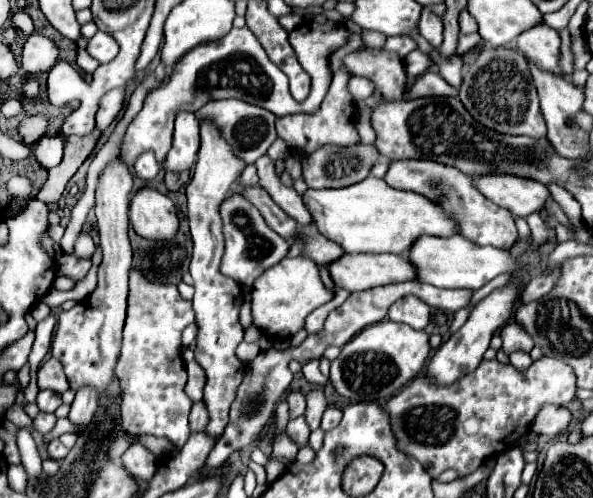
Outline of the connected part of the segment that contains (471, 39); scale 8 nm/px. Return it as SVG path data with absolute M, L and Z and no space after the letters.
M460 33L457 46L457 55L463 55L463 53L467 53L467 51L469 51L471 47L475 47L479 41L481 41L481 37L479 37L477 33L468 35Z

